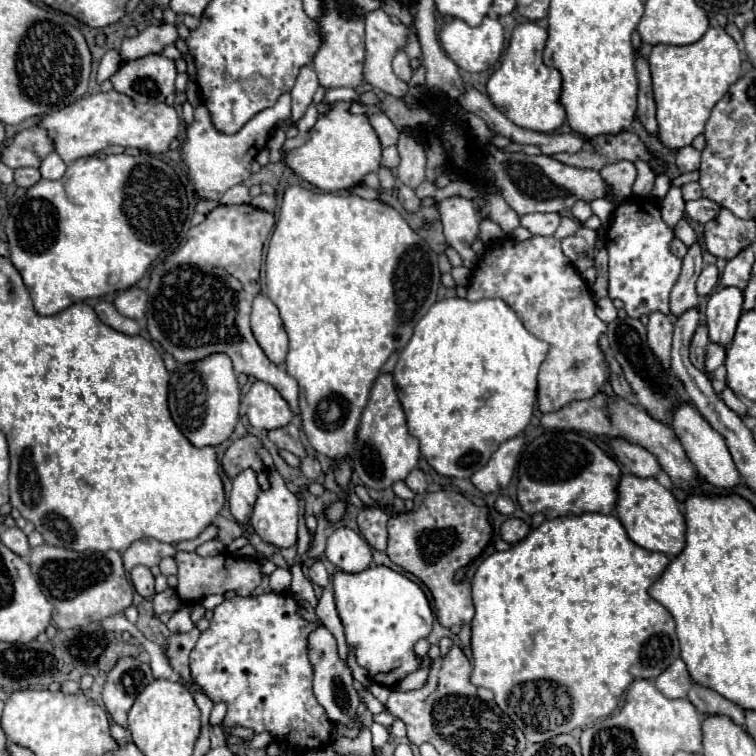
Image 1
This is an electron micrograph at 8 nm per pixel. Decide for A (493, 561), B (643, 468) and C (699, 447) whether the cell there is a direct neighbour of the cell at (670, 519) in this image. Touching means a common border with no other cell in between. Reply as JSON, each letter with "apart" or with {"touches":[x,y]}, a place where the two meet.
{"A":{"touches":[637,543]},"B":{"touches":[638,476]},"C":"apart"}

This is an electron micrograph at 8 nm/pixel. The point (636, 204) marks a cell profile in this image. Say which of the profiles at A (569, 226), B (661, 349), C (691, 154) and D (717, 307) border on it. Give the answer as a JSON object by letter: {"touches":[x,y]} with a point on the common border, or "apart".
{"A":"apart","B":{"touches":[659,311]},"C":"apart","D":"apart"}

